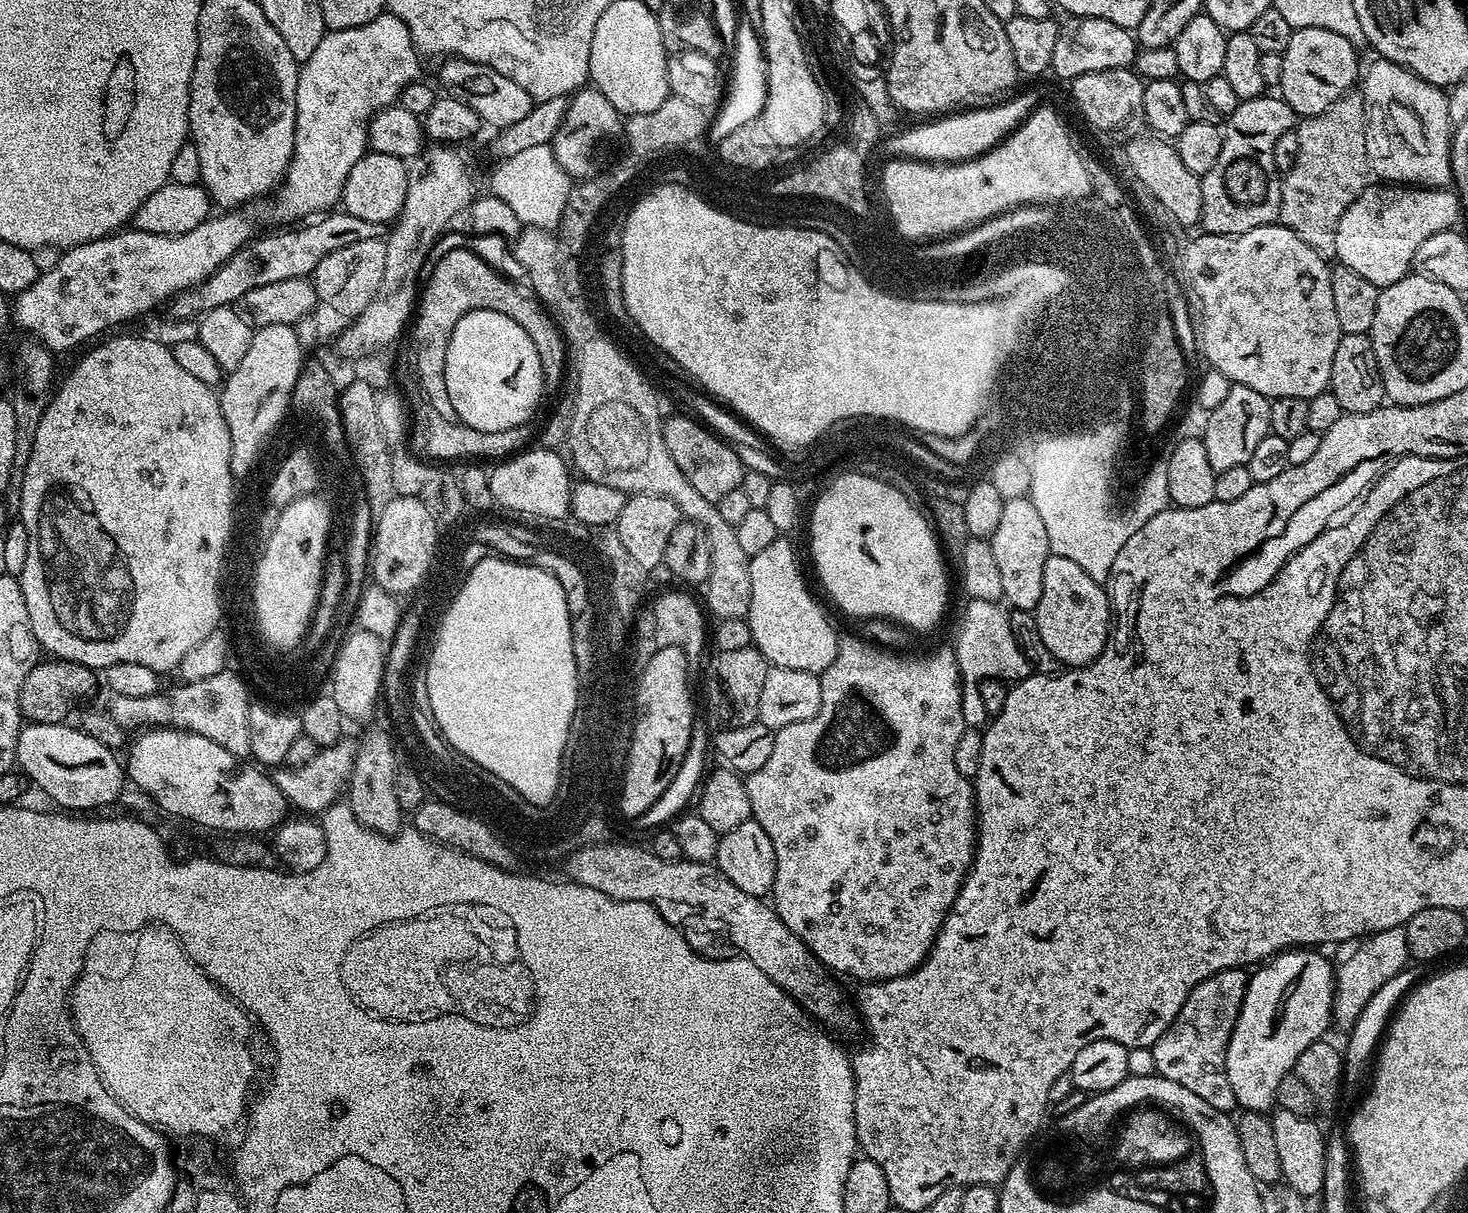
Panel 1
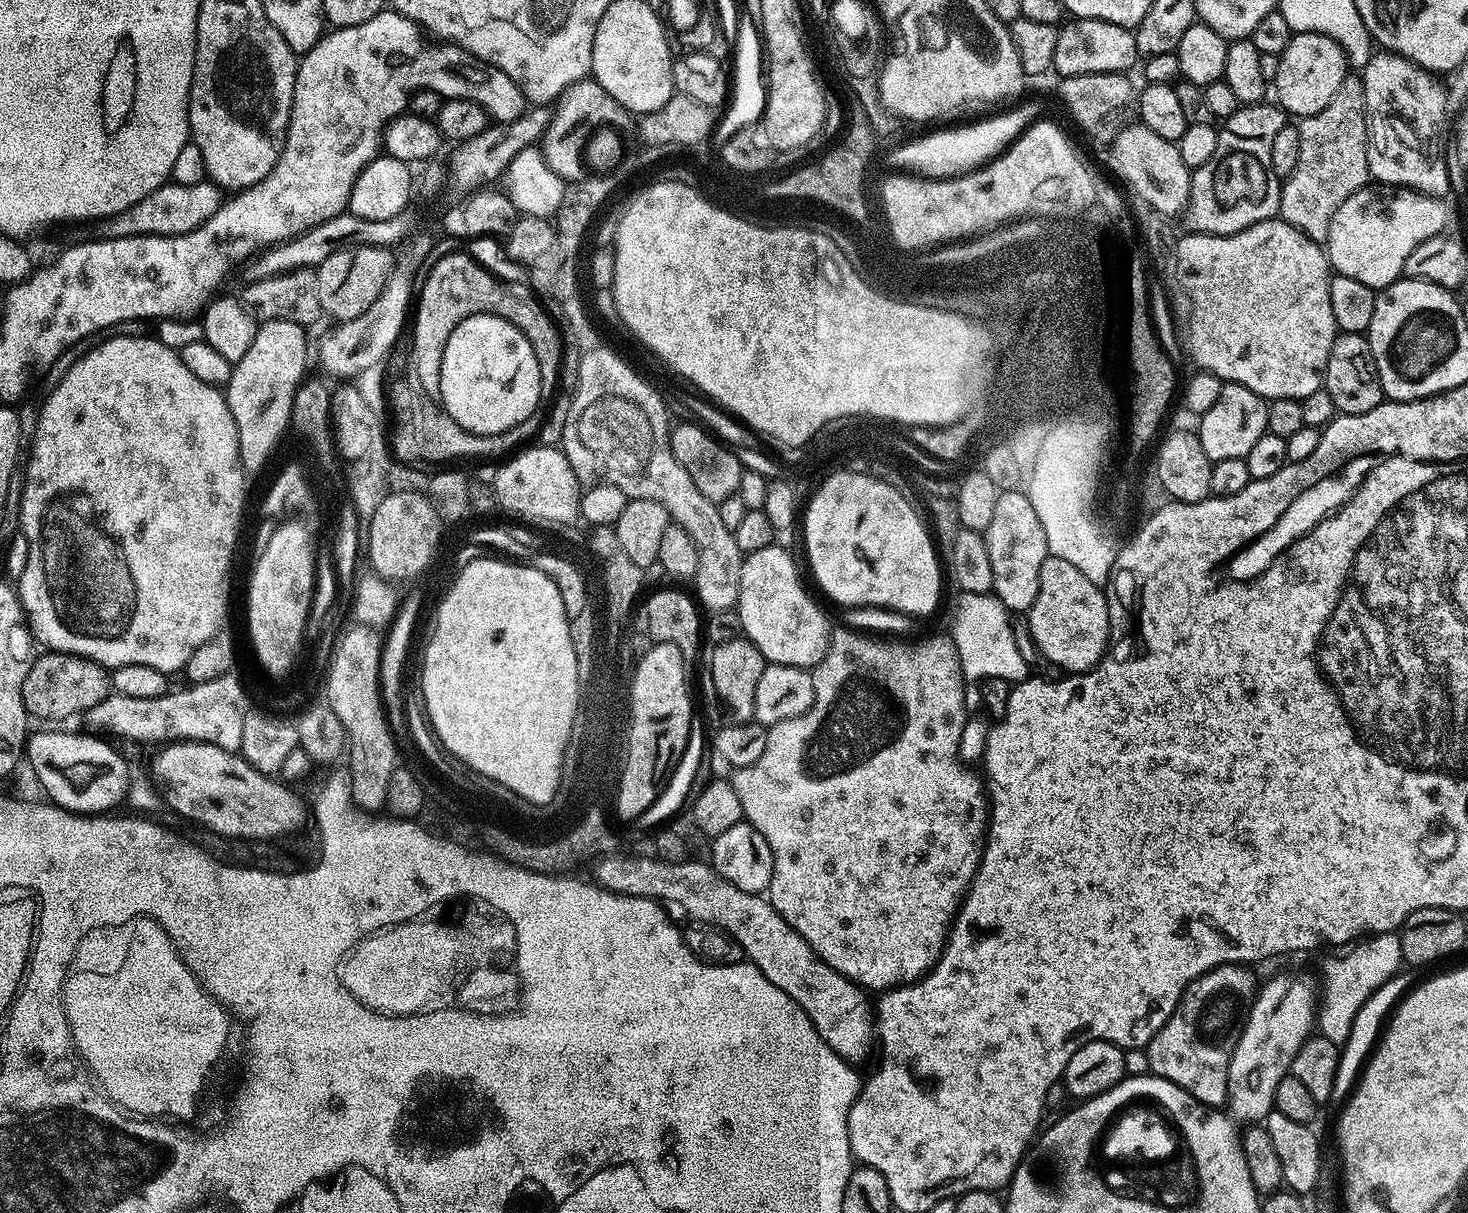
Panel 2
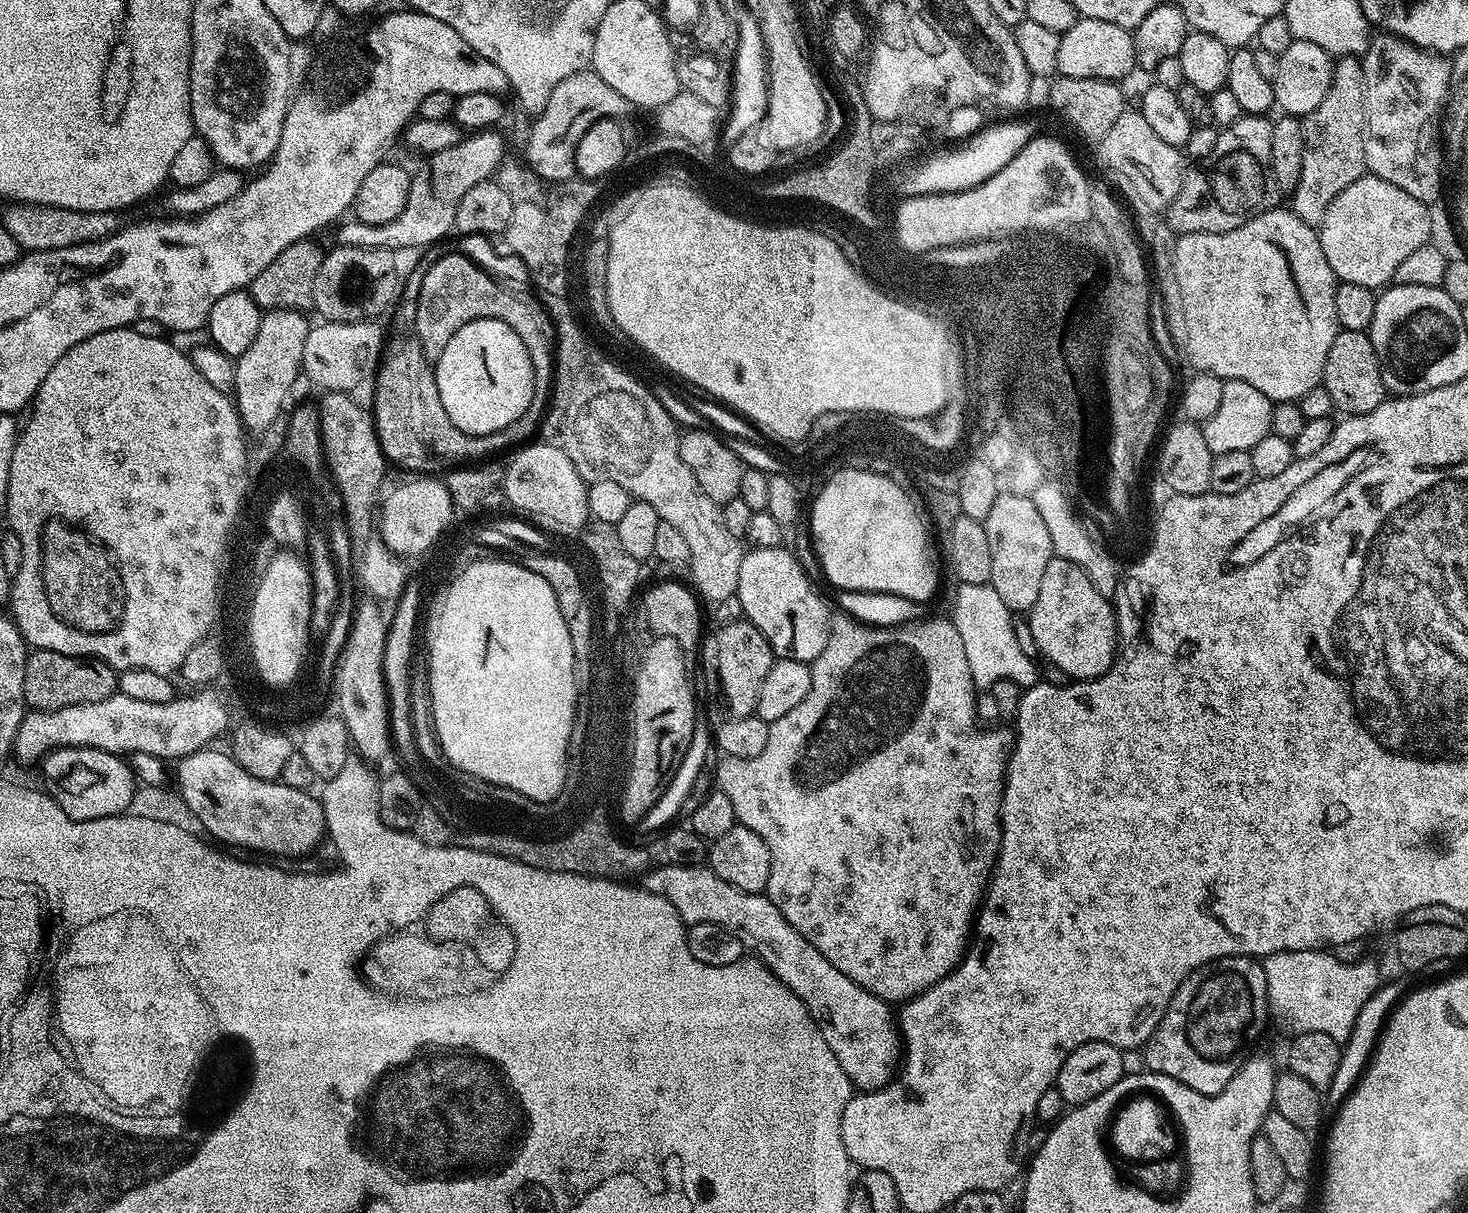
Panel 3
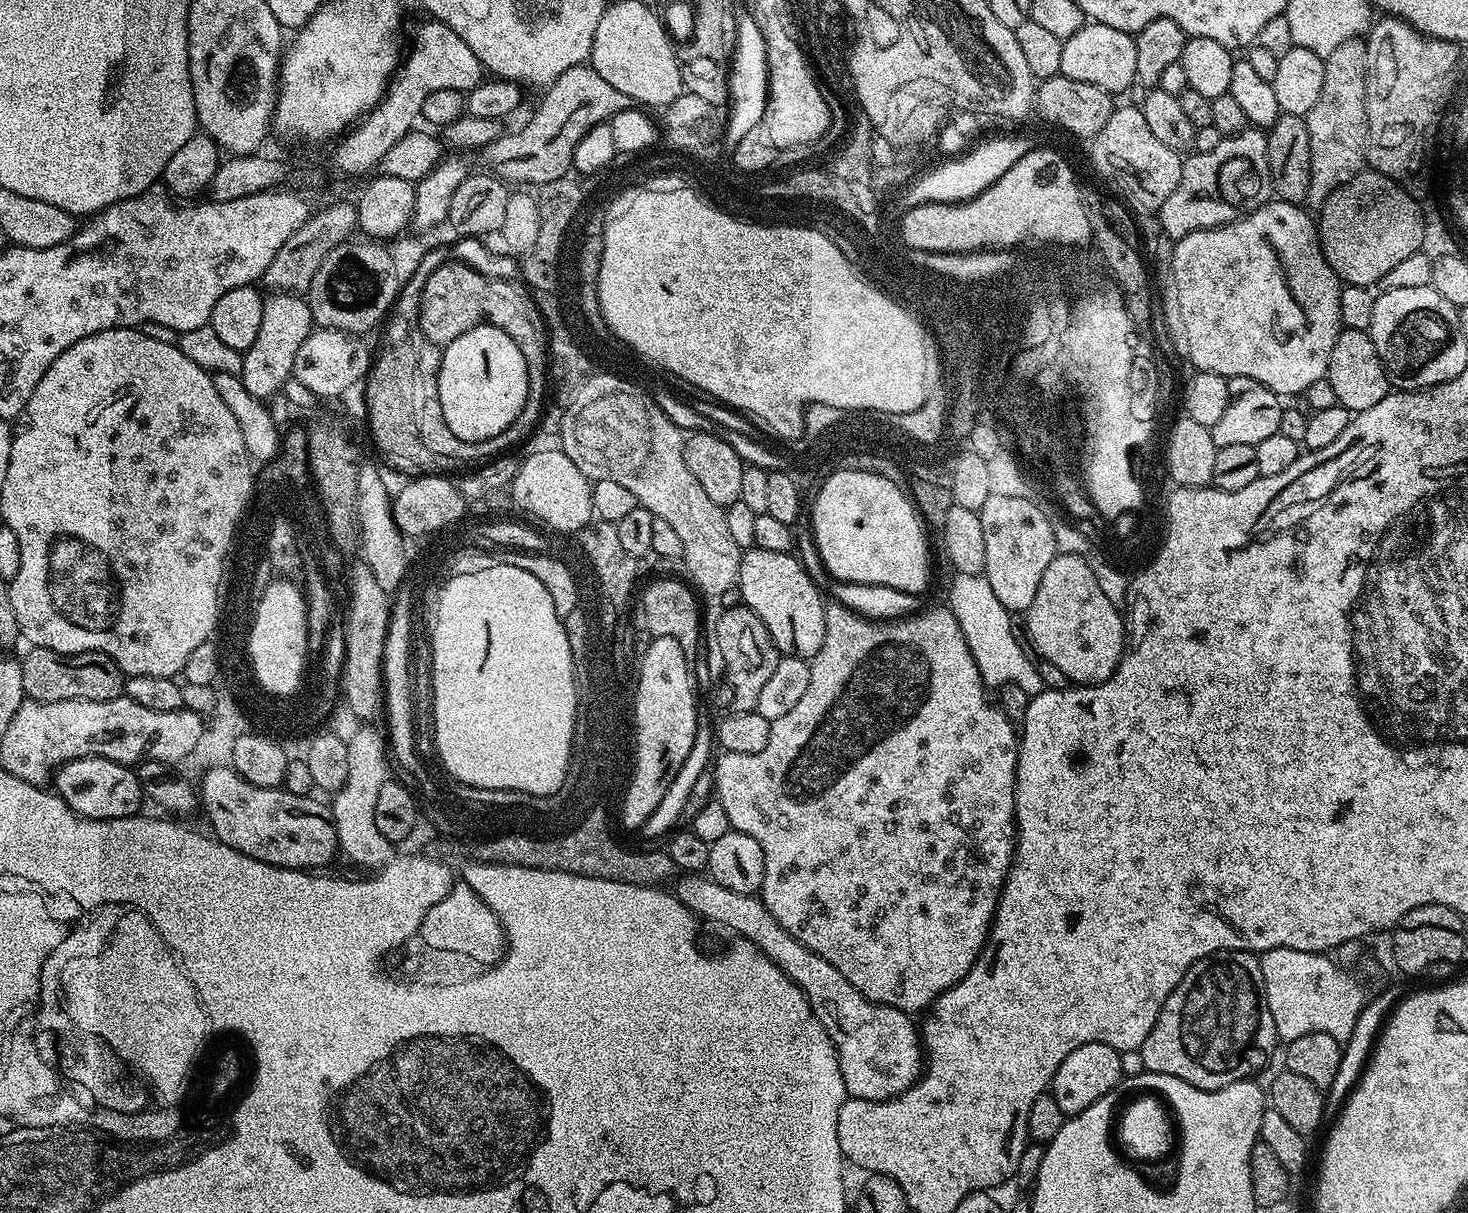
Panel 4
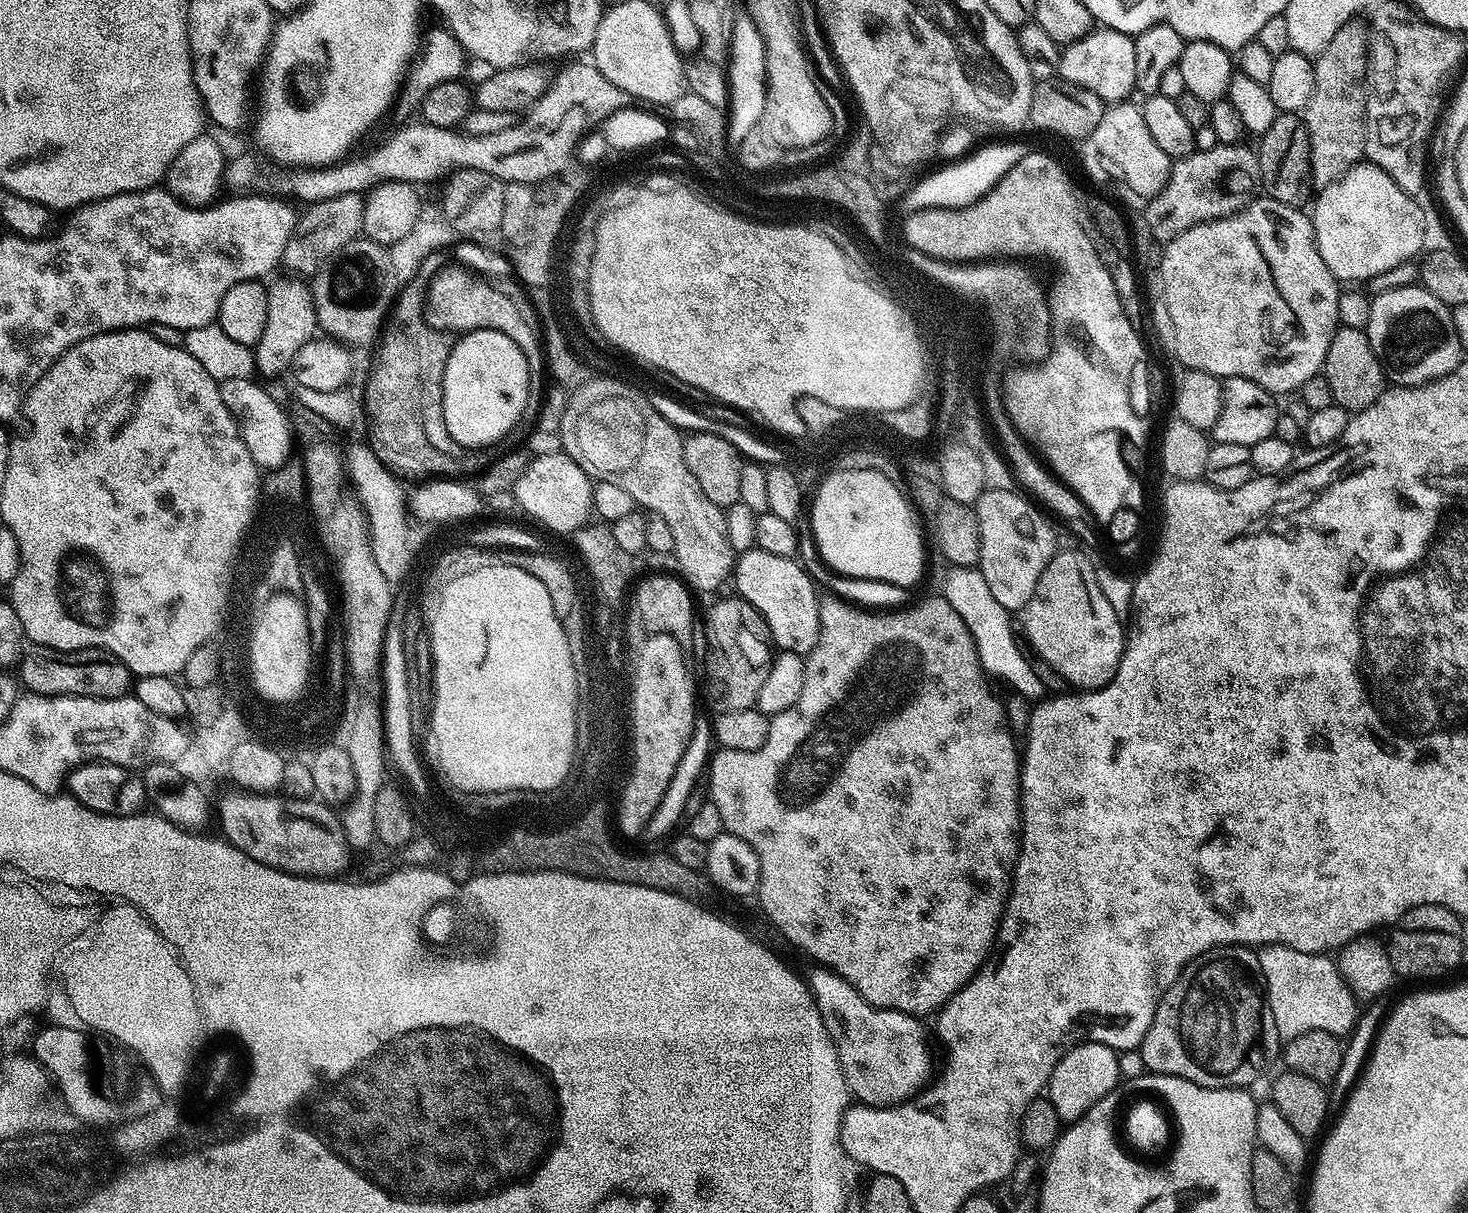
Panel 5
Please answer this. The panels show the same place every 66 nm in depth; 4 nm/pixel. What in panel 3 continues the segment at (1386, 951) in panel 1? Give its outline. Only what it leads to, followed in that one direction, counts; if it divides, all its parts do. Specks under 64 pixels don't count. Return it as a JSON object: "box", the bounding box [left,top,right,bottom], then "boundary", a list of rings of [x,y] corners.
{"box":[1263,950,1381,1046],"boundary":[[[1294,950],[1293,952],[1275,952],[1263,957],[1266,986],[1268,987],[1268,1002],[1273,1013],[1282,1016],[1293,1028],[1293,1033],[1317,1032],[1330,1034],[1334,1042],[1341,1046],[1347,1044],[1354,1032],[1354,1026],[1362,1006],[1381,988],[1380,968],[1374,961],[1361,958],[1354,962],[1342,962],[1328,950]]]}

